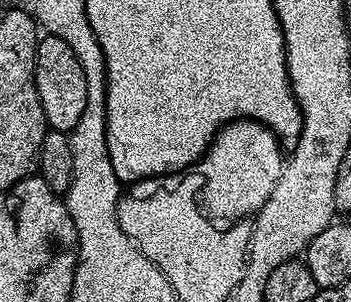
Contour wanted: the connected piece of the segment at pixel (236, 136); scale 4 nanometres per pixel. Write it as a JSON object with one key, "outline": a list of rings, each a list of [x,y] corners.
{"outline":[[[251,118],[251,124],[245,120],[245,124],[239,126],[233,122],[233,128],[219,138],[203,164],[203,174],[209,182],[207,188],[191,188],[193,208],[205,216],[213,216],[215,222],[225,220],[233,226],[249,224],[249,232],[256,238],[261,215],[269,207],[277,187],[281,187],[281,180],[285,180],[289,164],[297,160],[297,148],[301,146],[287,146],[283,132],[277,132],[271,124],[259,118]]]}

